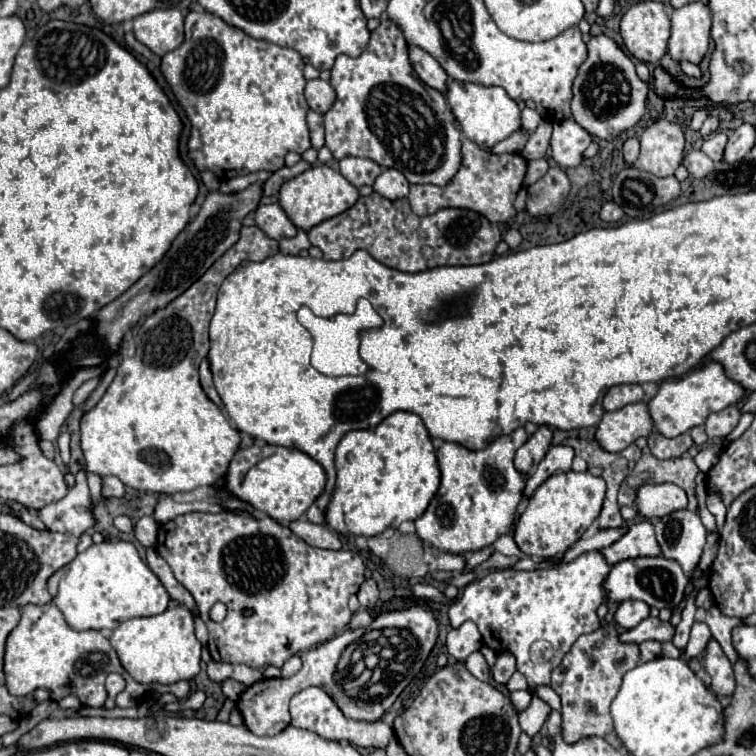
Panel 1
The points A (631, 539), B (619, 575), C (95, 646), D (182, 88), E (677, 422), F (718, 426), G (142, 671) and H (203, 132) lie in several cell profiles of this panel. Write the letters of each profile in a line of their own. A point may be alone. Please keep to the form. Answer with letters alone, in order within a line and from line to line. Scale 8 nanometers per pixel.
A
B
C
D H
E
F
G

